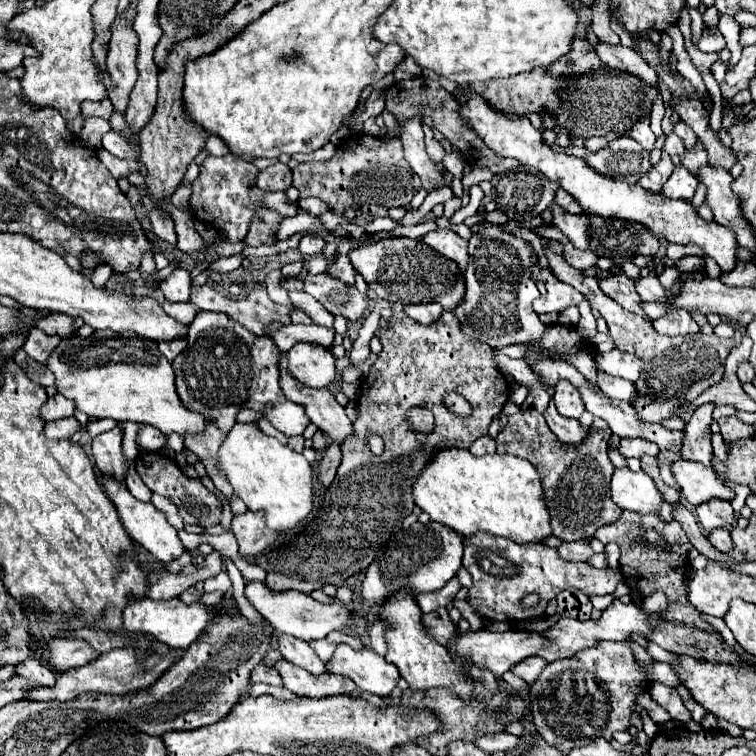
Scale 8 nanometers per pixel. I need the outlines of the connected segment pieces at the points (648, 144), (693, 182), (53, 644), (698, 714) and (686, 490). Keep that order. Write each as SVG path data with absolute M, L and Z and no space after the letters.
M641 118L637 124L633 124L631 130L627 132L627 136L631 136L633 140L637 140L645 150L653 150L655 134L649 128L649 118Z
M675 166L671 178L663 186L663 194L669 198L681 198L681 200L691 200L697 188L697 178L683 166Z
M53 638L47 648L49 648L49 658L47 658L49 670L65 672L69 668L83 666L83 650L77 650L77 642Z
M679 686L677 688L677 692L681 694L681 698L683 698L683 702L685 702L685 706L687 706L687 710L691 712L691 716L693 716L693 722L703 722L703 718L707 716L707 710L703 710L703 706L699 704L699 702L695 702L695 698L689 694L689 690L685 690L685 686Z
M677 460L671 466L671 472L681 488L683 500L689 504L697 506L703 504L711 498L725 498L731 500L733 492L717 480L715 470L701 466L699 462L689 462L689 460Z

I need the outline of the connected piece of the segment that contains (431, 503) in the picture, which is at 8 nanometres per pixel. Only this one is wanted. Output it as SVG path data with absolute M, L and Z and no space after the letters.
M441 450L433 462L419 474L413 486L413 500L415 504L431 516L433 522L445 524L463 536L471 536L477 532L489 532L493 536L503 536L513 542L529 544L529 542L543 542L545 538L553 536L549 524L549 510L545 506L545 492L541 486L541 474L537 468L531 466L529 460L511 454L493 454L493 456L473 456L469 450Z

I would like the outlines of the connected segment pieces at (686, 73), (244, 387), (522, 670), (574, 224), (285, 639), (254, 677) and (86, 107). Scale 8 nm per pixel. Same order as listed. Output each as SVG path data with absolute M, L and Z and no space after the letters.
M677 25L671 26L665 31L673 39L672 52L677 57L677 71L695 87L697 92L704 96L707 94L707 89L703 78L698 70L694 67L692 60L686 50L685 41L682 33Z
M199 312L189 326L187 348L173 360L175 384L181 402L195 412L201 412L207 422L203 436L185 438L185 446L195 452L203 462L208 476L216 488L226 498L231 498L234 490L225 475L217 468L217 450L225 440L225 434L237 424L235 416L243 408L261 412L271 426L275 426L285 436L303 434L311 422L301 404L287 400L279 386L279 366L277 358L281 352L277 344L267 336L255 336L253 332L241 328L235 320L217 312Z
M541 656L525 658L525 660L519 662L517 666L513 666L513 674L521 676L527 684L533 684L533 682L539 678L539 674L541 674L541 670L543 670L545 666L547 666L547 660L543 660Z
M551 204L549 210L553 212L553 226L557 226L575 248L589 250L591 248L591 220L587 214L569 214L561 210L557 204Z
M281 634L279 636L279 652L283 654L285 660L289 660L295 666L309 670L311 674L323 674L325 672L325 664L321 662L321 658L317 658L317 654L313 654L313 648L299 638Z
M259 664L253 674L251 674L251 682L265 682L265 684L271 684L271 686L283 686L281 682L281 676L277 674L275 668L267 668L263 664Z
M103 98L101 102L83 102L81 104L81 114L83 116L99 116L109 120L113 114L113 104L109 98Z

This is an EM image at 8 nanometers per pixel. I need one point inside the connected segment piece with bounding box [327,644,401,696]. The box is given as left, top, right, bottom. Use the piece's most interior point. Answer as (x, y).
(371, 672)

